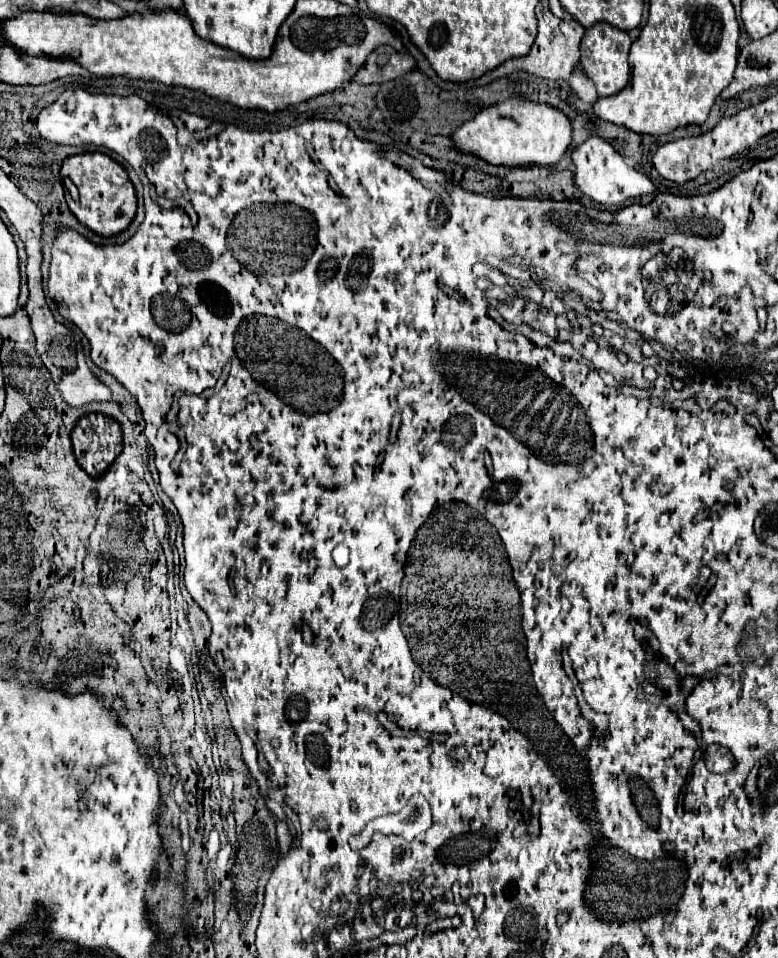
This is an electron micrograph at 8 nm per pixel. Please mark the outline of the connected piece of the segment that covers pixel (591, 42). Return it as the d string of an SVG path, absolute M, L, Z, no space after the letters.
M598 22L592 28L586 30L582 42L580 42L580 64L586 70L586 74L592 78L598 96L608 96L608 94L616 94L620 92L626 84L628 84L628 50L632 46L632 38L620 30L614 28L606 22Z

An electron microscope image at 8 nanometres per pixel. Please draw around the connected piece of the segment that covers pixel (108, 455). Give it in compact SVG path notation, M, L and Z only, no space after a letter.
M86 414L72 430L72 446L78 464L92 478L100 478L122 452L122 428L110 416Z

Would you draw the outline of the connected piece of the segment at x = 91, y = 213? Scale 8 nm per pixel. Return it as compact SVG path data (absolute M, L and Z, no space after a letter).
M100 152L76 154L64 160L62 176L70 178L78 188L78 198L72 198L66 190L66 202L80 224L100 236L114 236L130 226L136 214L136 190L126 170L116 160Z

